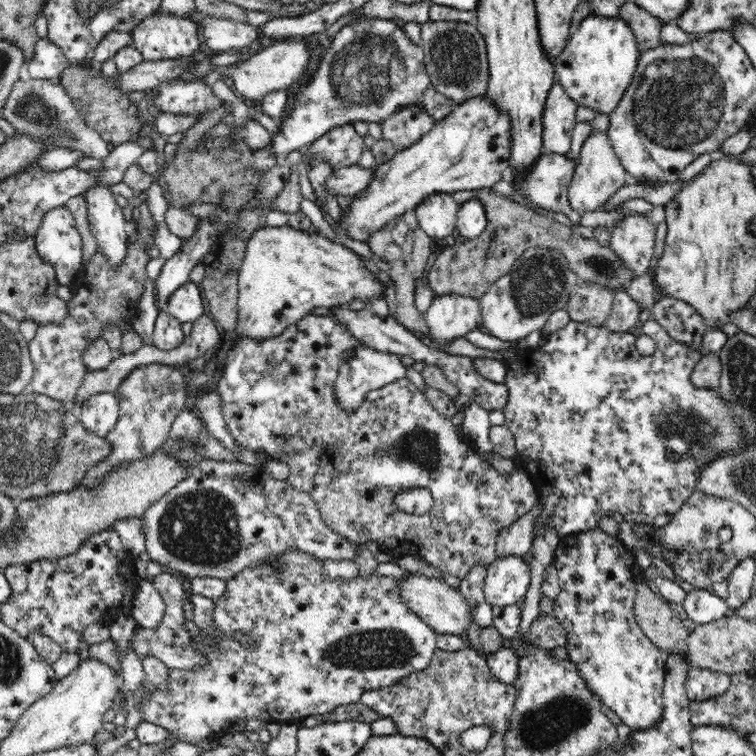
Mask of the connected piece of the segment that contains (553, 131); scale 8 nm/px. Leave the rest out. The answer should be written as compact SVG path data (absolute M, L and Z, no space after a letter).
M554 83L551 86L550 92L548 93L545 107L543 110L542 119L542 141L544 141L544 146L542 146L542 153L554 153L566 155L571 149L572 141L572 130L576 126L576 110L578 110L579 104L573 101L566 91L562 89L562 85L559 83Z

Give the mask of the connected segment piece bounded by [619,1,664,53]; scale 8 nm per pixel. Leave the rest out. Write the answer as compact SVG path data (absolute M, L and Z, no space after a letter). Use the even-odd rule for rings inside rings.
M627 1L620 10L619 17L624 19L636 37L638 52L652 50L662 43L660 28L664 22L652 16L634 2Z

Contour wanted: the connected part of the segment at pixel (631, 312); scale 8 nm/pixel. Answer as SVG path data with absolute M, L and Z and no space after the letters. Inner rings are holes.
M618 289L614 293L613 307L604 325L610 331L626 332L638 322L642 305L636 304L627 291Z

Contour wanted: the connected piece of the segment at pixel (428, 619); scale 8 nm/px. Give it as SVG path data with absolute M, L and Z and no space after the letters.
M420 573L410 574L407 577L396 579L398 591L410 611L414 611L422 622L428 624L437 634L454 634L459 636L468 633L472 626L473 614L470 603L460 594L459 589L454 589L444 581L434 577L426 577Z

